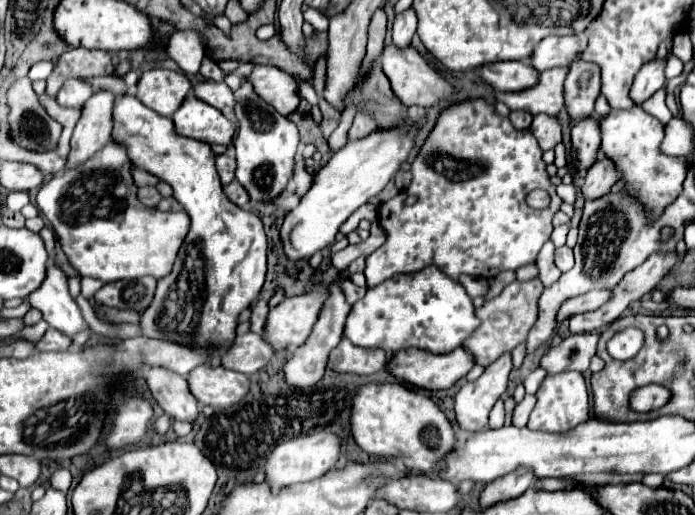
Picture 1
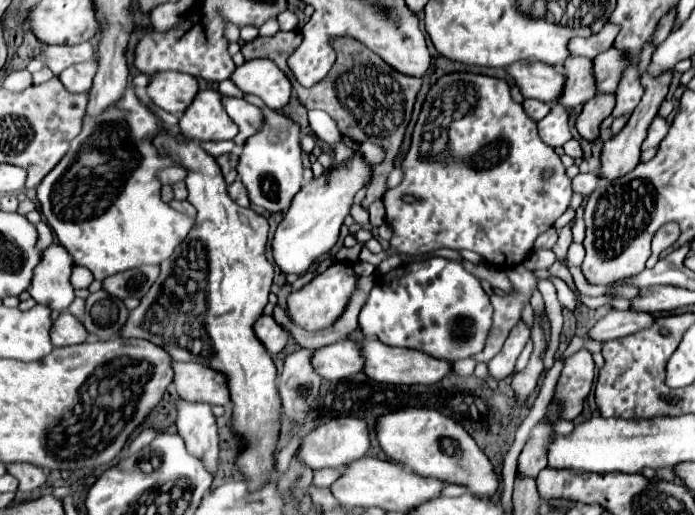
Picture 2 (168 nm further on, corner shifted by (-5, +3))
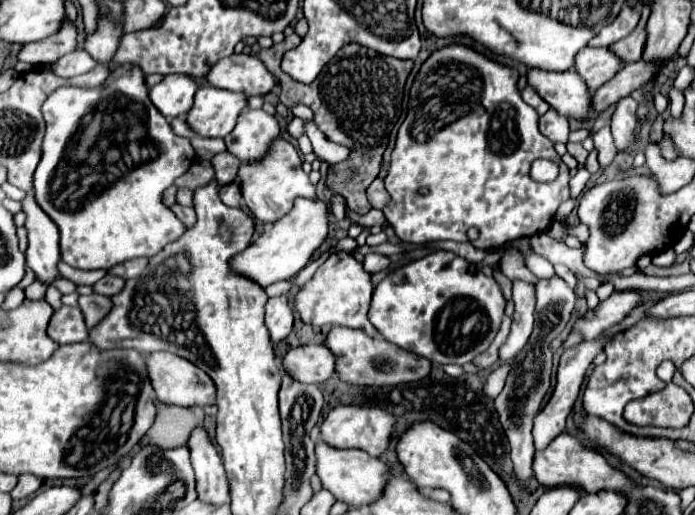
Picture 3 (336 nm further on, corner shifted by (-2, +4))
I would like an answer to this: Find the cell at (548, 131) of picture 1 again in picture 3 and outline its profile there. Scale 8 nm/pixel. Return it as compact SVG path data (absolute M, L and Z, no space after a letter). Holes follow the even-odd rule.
M549 108L539 118L539 130L551 142L563 142L565 144L567 142L567 136L569 136L569 122L567 122L567 118L559 116L553 108Z

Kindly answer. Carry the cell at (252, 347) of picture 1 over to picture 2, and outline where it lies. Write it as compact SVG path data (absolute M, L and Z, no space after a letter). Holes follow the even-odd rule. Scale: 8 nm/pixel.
M262 315L254 323L254 333L260 339L260 343L266 347L266 351L270 351L270 355L280 353L288 341L286 331L272 319L272 315Z

